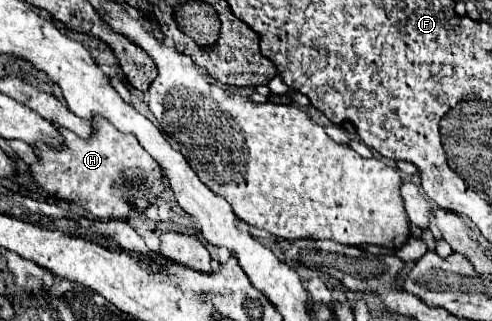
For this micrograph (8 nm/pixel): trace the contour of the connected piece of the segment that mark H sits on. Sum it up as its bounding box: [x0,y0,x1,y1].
[29,117,165,219]

